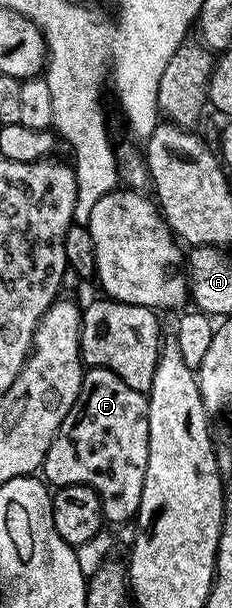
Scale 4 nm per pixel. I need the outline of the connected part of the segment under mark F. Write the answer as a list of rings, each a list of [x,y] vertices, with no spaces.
[[[89,367],[82,375],[80,396],[64,416],[64,424],[56,432],[42,461],[41,477],[51,487],[90,486],[100,496],[102,516],[107,523],[126,522],[137,515],[140,496],[144,492],[144,472],[148,468],[148,404],[149,397],[136,388],[128,388],[116,372]]]

